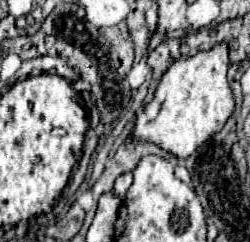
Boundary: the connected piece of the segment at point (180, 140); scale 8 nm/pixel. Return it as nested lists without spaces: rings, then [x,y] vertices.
[[[220,42],[206,52],[198,52],[196,56],[176,60],[162,76],[154,100],[136,116],[132,130],[134,140],[148,140],[178,158],[188,158],[204,140],[208,140],[208,136],[212,136],[212,132],[220,132],[234,112],[234,96],[226,78],[228,66],[226,42]]]

